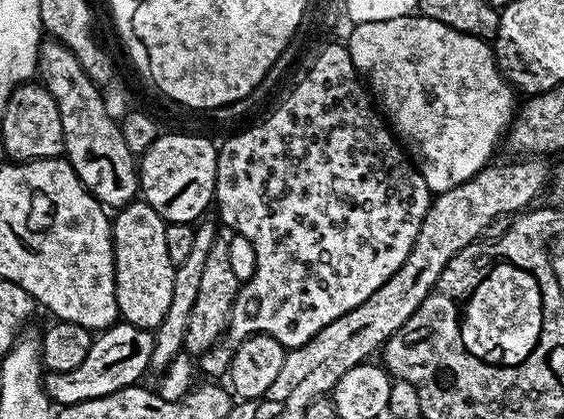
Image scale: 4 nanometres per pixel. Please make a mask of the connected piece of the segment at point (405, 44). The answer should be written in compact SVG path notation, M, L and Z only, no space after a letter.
M420 16L359 22L352 29L347 37L351 60L376 101L383 107L388 125L403 143L408 157L423 176L430 192L434 195L447 192L471 180L481 169L490 165L492 158L489 157L497 141L500 138L502 141L509 123L513 121L515 90L498 70L494 51L486 39L467 36L447 28L447 24L439 24L439 20Z

